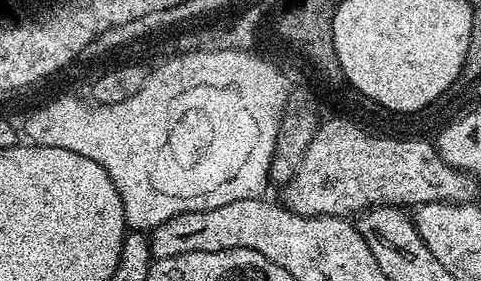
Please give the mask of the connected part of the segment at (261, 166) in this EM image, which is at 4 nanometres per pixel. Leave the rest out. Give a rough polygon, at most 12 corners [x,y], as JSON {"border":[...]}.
{"border":[[246,54],[166,66],[35,146],[96,160],[131,231],[257,198],[283,80]]}

